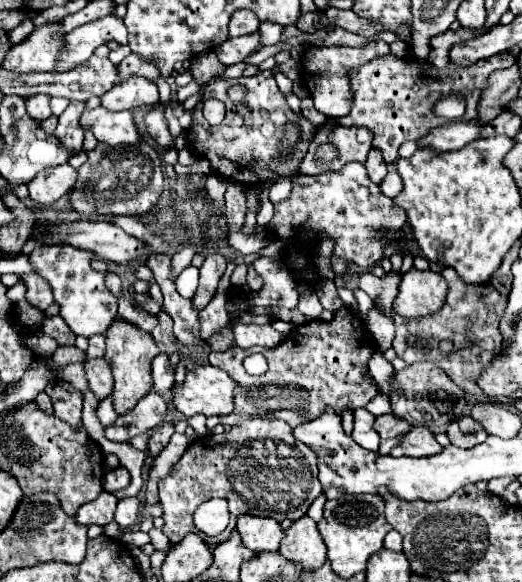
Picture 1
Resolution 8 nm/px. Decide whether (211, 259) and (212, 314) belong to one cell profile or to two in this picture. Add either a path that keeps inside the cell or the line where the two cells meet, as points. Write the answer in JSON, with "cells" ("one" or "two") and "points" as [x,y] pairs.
{"cells":"two","points":[[199,311],[202,311],[204,308],[206,308],[206,306],[214,297],[219,285],[219,281],[226,271],[227,264]]}

